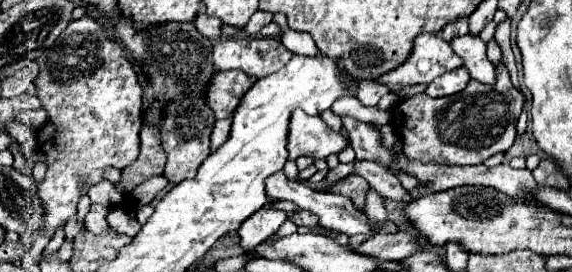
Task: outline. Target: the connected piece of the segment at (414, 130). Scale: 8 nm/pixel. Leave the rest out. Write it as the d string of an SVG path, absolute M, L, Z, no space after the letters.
M501 63L497 65L497 81L495 85L479 85L475 79L471 79L467 83L467 89L463 89L463 93L455 93L451 97L427 97L427 93L419 93L413 95L409 99L401 99L393 109L391 109L391 125L395 127L395 131L401 137L403 143L403 155L409 161L437 161L437 163L445 163L445 165L479 165L483 163L487 157L499 153L499 151L507 151L513 141L515 141L515 125L517 119L523 111L523 103L525 97L519 89L513 87L511 77L509 77L509 69L507 65Z

